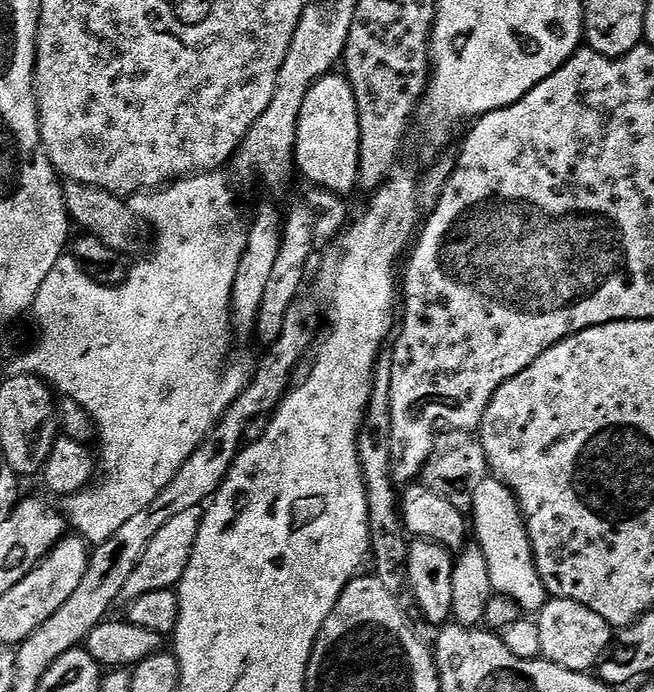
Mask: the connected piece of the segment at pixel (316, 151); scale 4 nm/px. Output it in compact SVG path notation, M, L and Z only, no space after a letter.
M327 74L310 86L296 123L294 164L309 180L308 184L317 188L347 194L352 187L357 187L360 179L360 128L357 126L356 100L347 76Z

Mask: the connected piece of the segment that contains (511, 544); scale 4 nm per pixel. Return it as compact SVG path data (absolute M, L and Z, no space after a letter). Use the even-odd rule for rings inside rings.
M481 479L480 485L474 490L470 509L470 528L474 533L475 547L484 555L493 593L511 600L521 613L539 614L550 597L536 569L524 515L520 513L516 495L508 489L503 480L491 479Z

